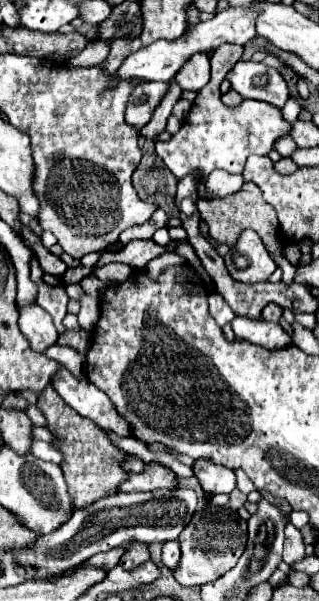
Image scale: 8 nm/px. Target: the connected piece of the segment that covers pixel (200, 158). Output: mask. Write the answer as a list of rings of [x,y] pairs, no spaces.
[[[221,44],[210,58],[210,80],[197,92],[197,98],[183,120],[177,136],[173,134],[167,142],[157,142],[157,154],[165,162],[165,166],[175,174],[175,178],[183,178],[185,174],[199,170],[203,178],[215,168],[225,168],[231,174],[241,174],[245,166],[245,158],[251,154],[269,154],[273,144],[291,134],[291,124],[283,118],[283,112],[277,106],[269,106],[267,102],[243,100],[237,108],[229,108],[221,102],[220,85],[231,66],[241,60],[243,46],[237,44]]]

